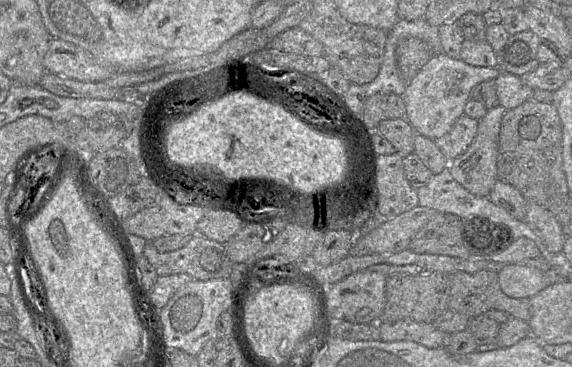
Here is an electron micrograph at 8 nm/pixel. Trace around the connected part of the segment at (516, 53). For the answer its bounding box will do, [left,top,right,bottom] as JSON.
[498,31,540,77]

